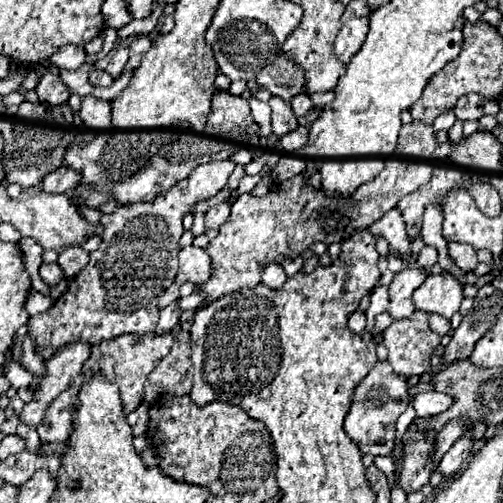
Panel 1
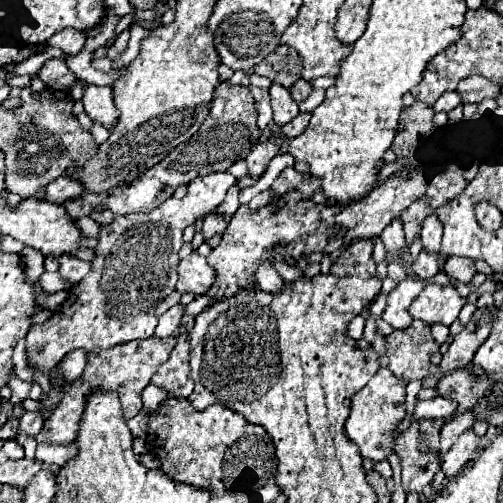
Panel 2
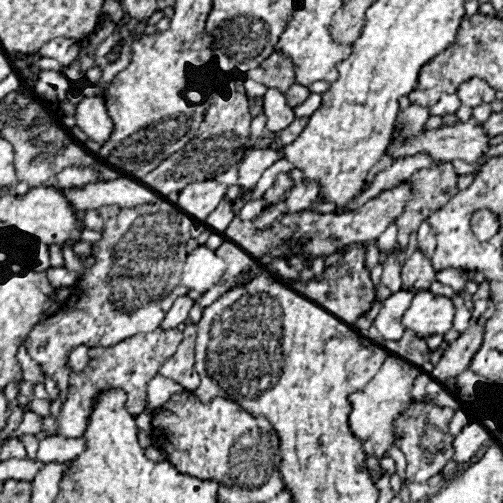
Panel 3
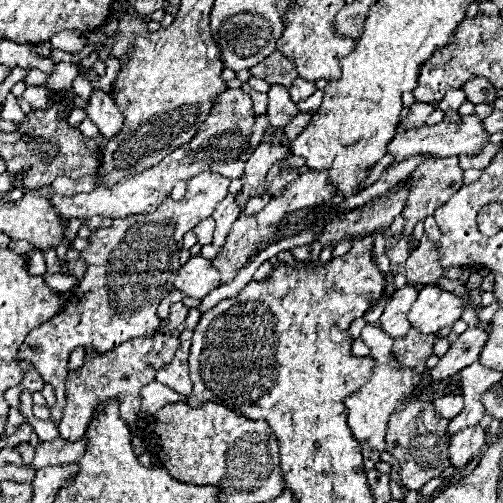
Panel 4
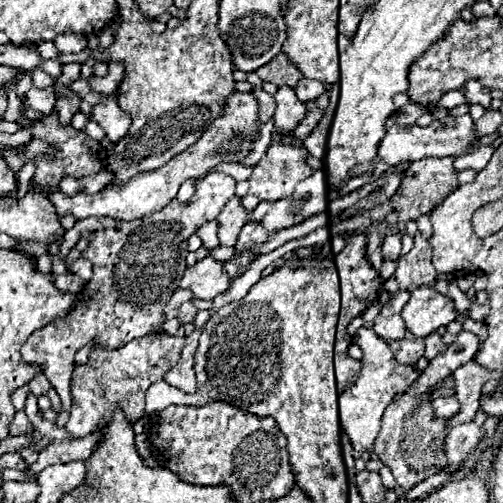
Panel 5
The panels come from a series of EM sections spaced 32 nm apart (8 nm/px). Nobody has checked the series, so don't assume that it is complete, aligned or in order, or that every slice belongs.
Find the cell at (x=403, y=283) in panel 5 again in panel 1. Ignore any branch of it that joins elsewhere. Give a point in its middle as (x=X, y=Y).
(x=428, y=258)

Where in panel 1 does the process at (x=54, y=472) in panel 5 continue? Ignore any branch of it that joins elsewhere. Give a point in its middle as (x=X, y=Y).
(x=35, y=495)

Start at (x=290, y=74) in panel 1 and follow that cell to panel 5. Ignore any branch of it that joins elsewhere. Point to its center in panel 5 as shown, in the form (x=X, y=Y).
(x=282, y=72)

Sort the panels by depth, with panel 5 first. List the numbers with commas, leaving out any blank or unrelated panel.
5, 4, 3, 2, 1

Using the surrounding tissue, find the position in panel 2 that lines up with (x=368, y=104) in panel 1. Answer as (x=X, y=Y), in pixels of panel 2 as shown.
(x=369, y=87)

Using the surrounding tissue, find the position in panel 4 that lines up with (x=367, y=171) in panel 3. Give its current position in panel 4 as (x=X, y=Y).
(x=372, y=165)

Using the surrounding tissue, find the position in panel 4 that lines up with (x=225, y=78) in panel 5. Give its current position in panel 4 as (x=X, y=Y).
(x=217, y=78)

